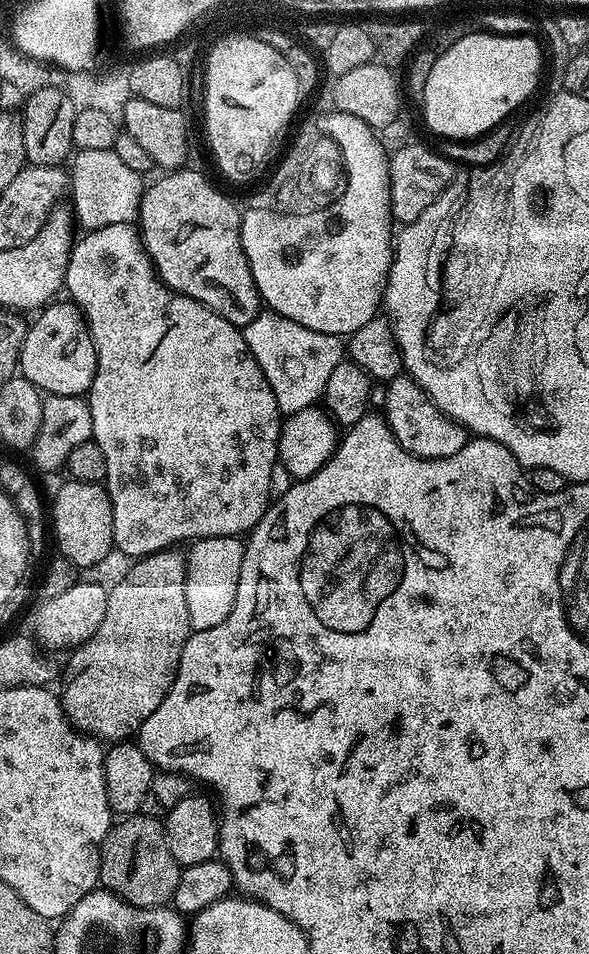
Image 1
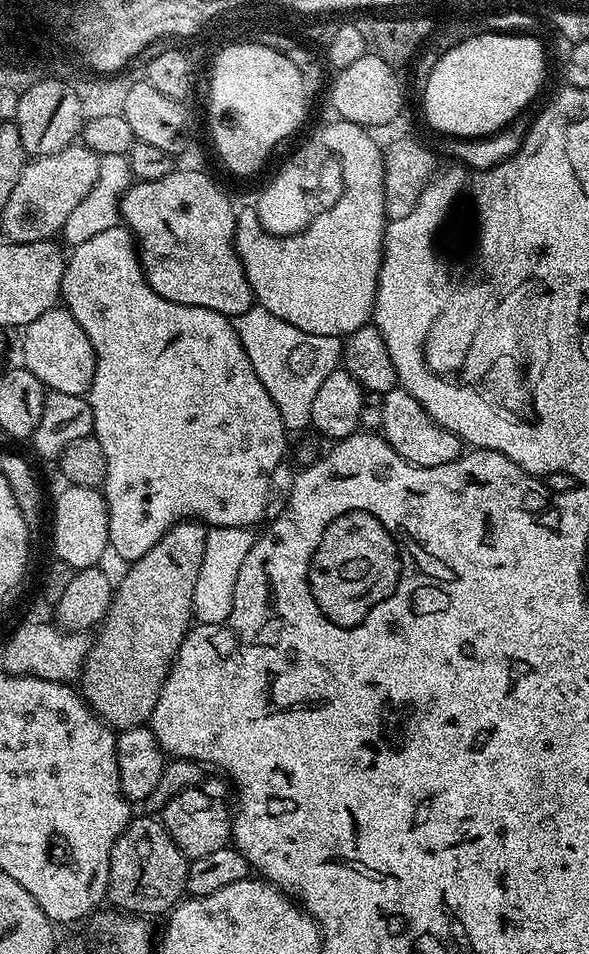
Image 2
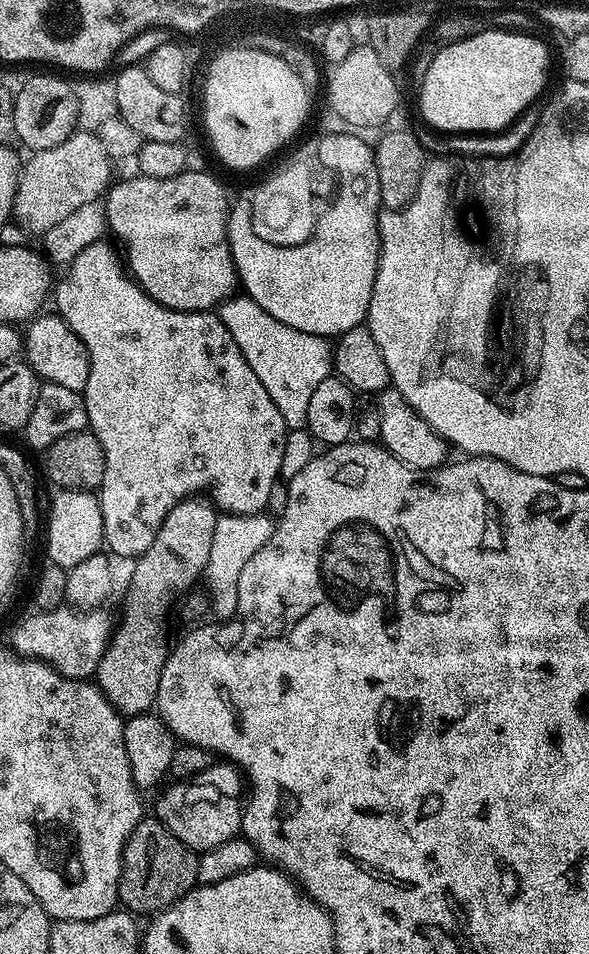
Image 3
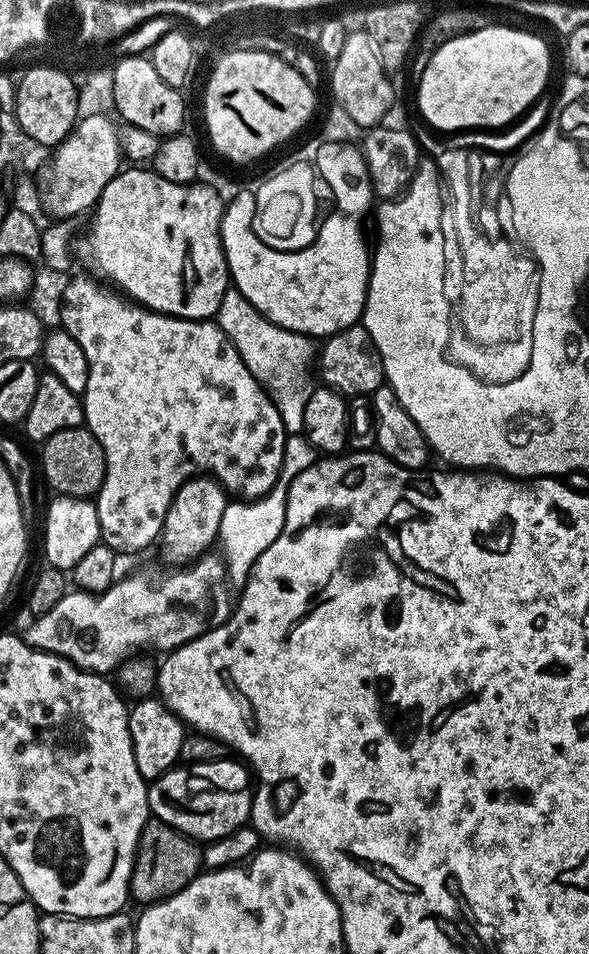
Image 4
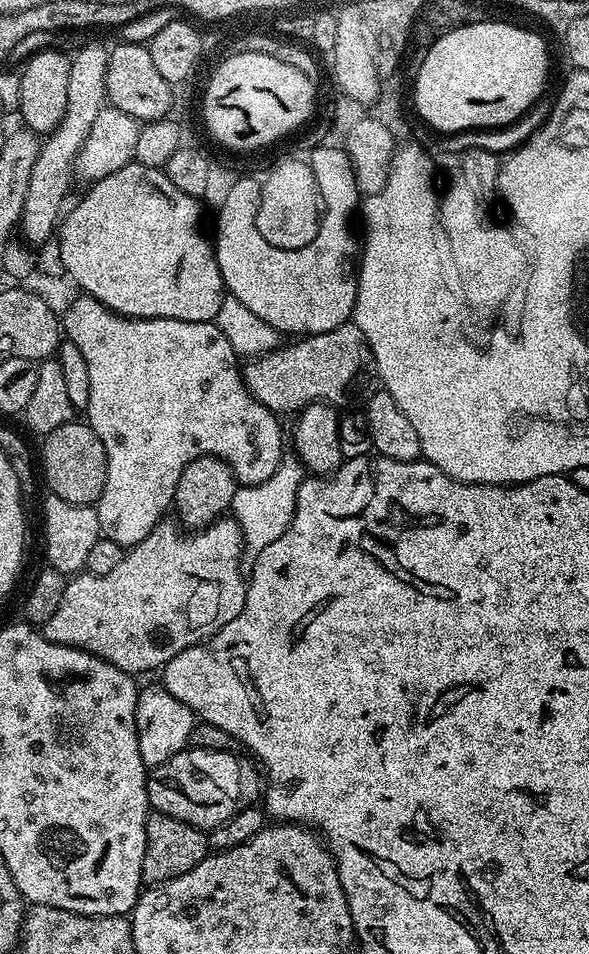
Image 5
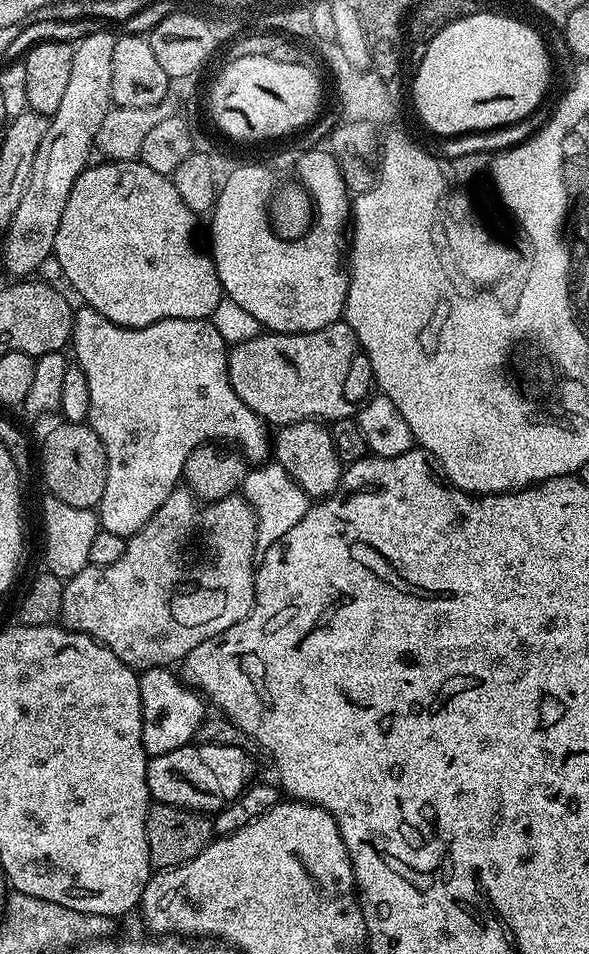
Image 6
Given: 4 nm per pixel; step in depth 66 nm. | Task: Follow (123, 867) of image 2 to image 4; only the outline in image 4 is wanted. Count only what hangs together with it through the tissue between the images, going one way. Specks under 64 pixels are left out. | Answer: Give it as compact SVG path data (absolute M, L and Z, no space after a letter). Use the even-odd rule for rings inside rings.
M155 818L149 819L142 830L138 850L132 867L131 899L140 906L155 904L157 900L165 900L174 895L182 886L186 886L200 875L202 871L202 848L195 840L189 840L174 826L166 826L166 822Z

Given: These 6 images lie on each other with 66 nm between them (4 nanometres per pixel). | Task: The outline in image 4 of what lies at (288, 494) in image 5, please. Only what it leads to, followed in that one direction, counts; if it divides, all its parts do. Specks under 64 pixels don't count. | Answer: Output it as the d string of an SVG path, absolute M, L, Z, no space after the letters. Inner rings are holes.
M292 434L284 442L284 465L280 471L280 479L265 496L256 500L243 498L233 499L222 513L222 526L218 537L218 552L228 571L228 583L233 589L239 590L250 578L250 570L254 570L254 562L269 548L274 538L284 532L286 522L286 502L288 501L288 485L298 478L302 470L316 463L318 453L303 434Z

